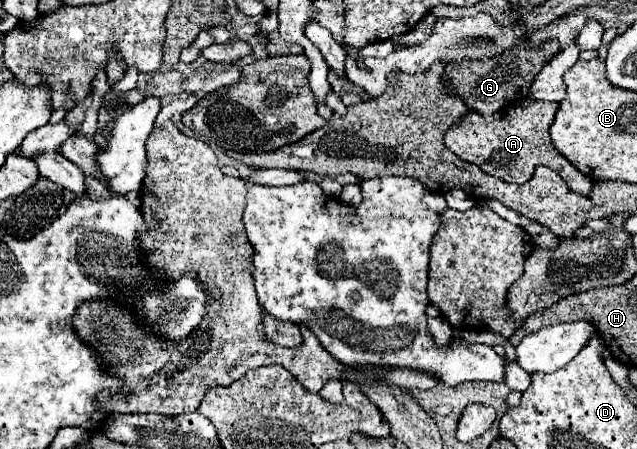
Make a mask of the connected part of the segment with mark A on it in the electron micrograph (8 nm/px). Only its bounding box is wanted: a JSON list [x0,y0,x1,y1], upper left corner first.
[445,101,591,195]

